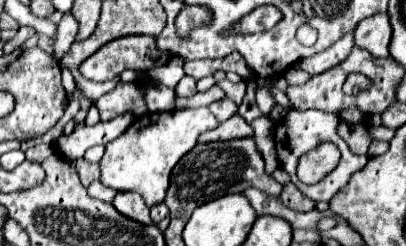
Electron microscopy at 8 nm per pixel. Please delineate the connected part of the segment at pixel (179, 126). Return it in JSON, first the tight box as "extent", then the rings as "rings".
{"extent":[101,108,219,206],"rings":[[[187,108],[145,114],[137,118],[129,130],[105,146],[101,182],[115,190],[131,190],[143,196],[147,206],[165,200],[173,166],[195,146],[199,134],[217,128],[219,122],[209,108]]]}

